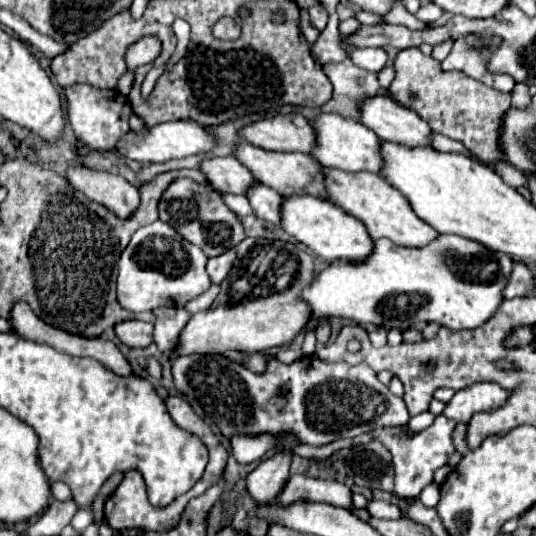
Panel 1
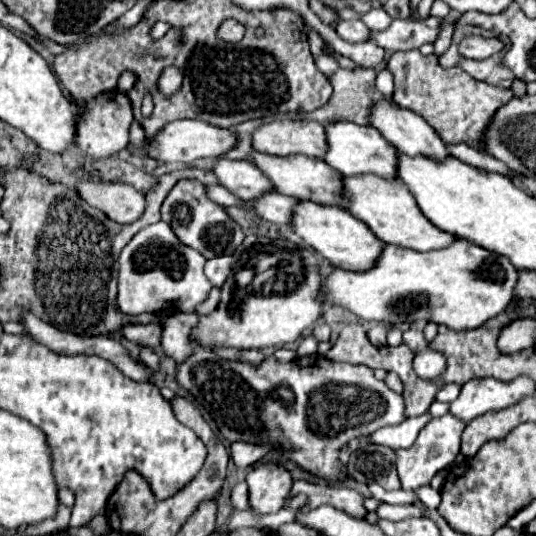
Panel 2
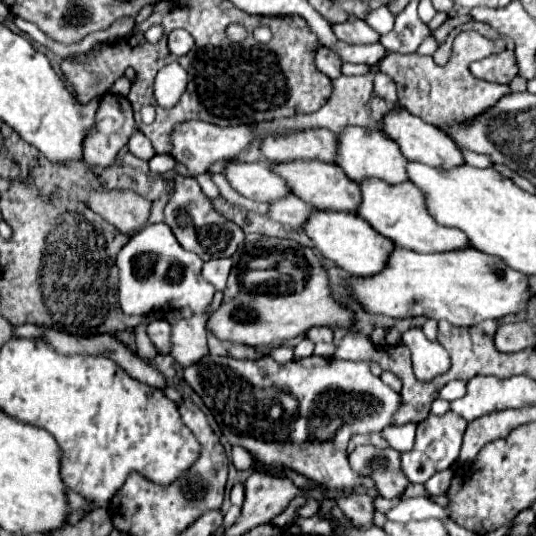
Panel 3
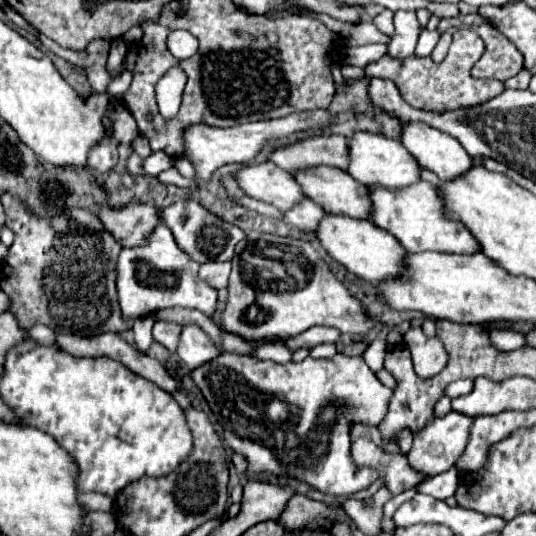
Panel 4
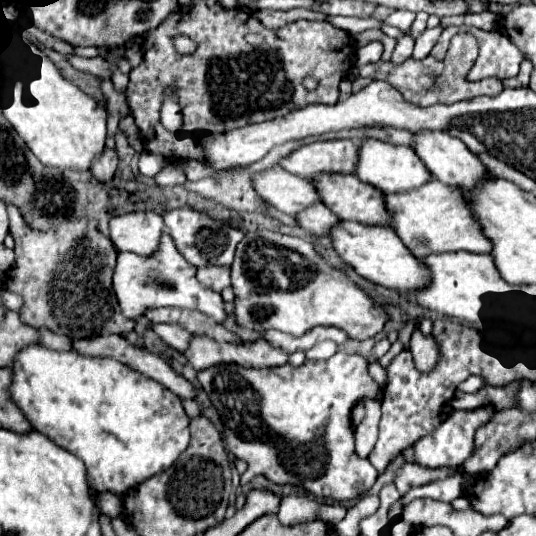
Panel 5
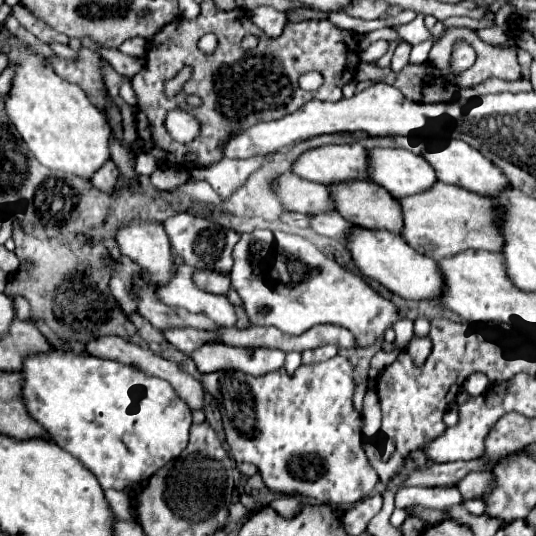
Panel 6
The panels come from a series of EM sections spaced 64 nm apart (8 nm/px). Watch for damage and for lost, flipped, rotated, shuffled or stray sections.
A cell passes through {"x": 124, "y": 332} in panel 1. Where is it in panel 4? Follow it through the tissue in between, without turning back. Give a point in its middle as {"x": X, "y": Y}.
{"x": 166, "y": 333}

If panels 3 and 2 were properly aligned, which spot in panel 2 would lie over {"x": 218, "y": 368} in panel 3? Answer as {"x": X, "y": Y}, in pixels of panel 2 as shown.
{"x": 218, "y": 368}

